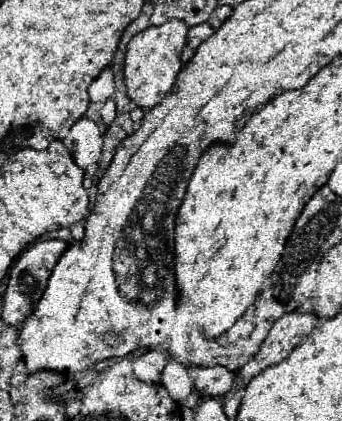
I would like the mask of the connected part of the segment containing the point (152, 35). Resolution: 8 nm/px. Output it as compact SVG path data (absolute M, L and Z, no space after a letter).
M173 18L161 26L149 26L147 30L133 36L125 62L125 86L129 98L135 100L139 108L153 108L165 98L165 94L175 90L177 74L183 66L181 52L185 48L185 34L187 26Z

